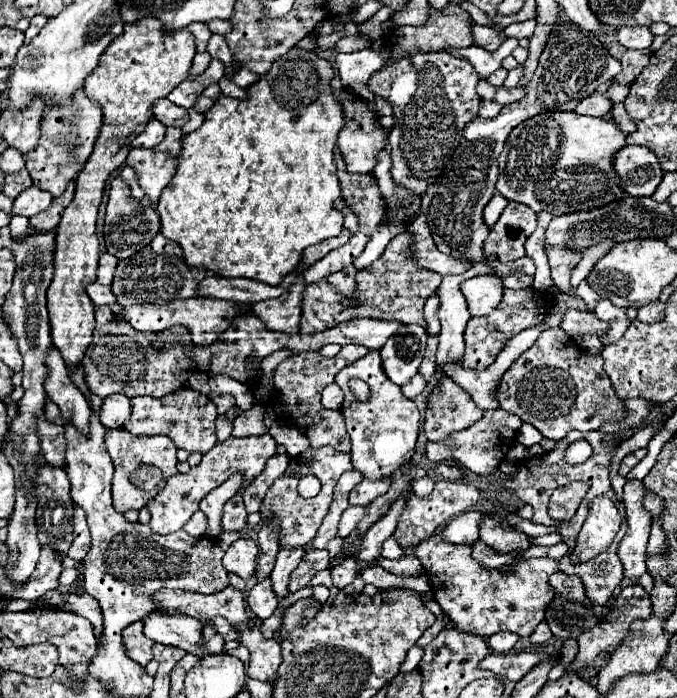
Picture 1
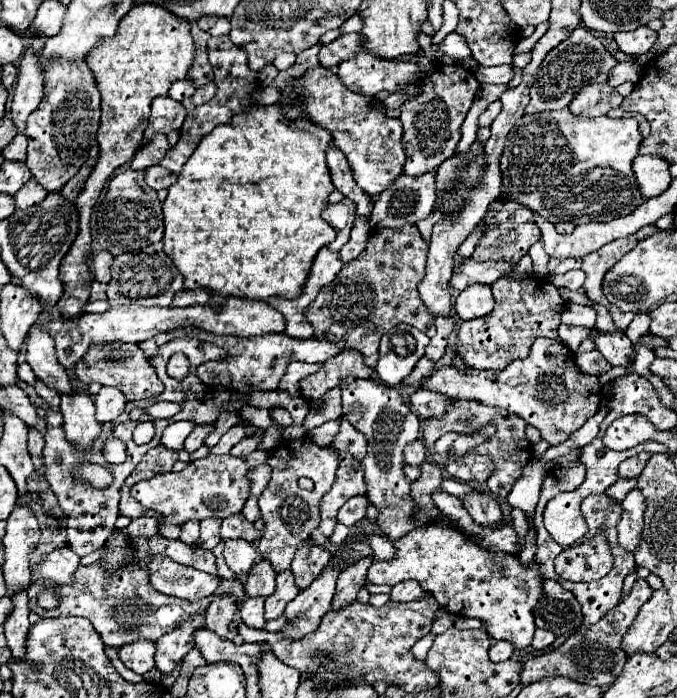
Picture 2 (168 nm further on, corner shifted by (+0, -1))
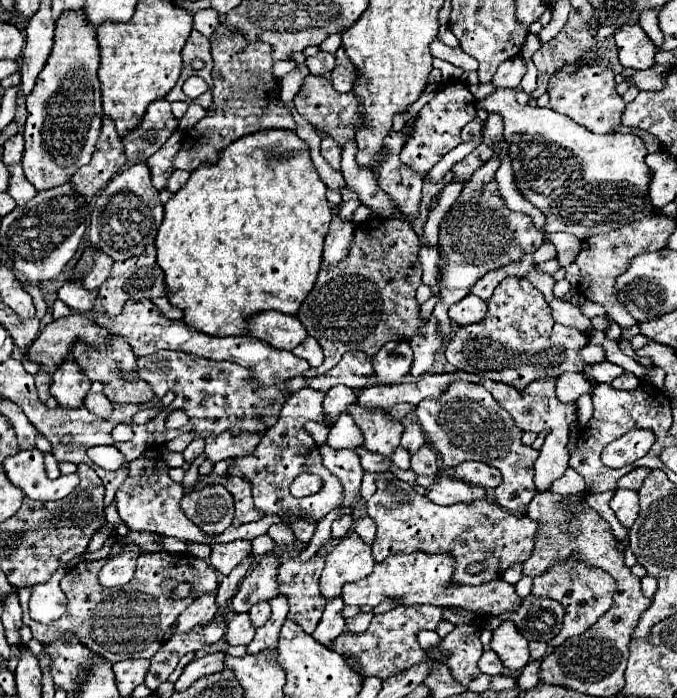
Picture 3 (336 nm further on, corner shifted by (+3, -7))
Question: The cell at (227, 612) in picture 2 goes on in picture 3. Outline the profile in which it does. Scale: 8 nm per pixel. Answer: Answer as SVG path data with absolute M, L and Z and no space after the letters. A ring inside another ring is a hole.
M247 557L247 561L243 561L239 567L235 567L235 571L231 571L231 575L223 577L223 581L221 581L219 589L217 589L217 597L215 597L215 603L217 603L221 615L227 615L227 607L231 603L231 597L235 595L239 583L243 581L243 577L247 575L247 571L251 569L253 563L255 563L255 559Z

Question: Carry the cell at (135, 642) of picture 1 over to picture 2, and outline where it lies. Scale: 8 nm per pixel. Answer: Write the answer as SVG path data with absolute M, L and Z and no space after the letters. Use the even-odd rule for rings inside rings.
M142 639L118 649L120 661L138 675L144 675L150 669L154 669L154 653L156 645L152 641L142 641Z

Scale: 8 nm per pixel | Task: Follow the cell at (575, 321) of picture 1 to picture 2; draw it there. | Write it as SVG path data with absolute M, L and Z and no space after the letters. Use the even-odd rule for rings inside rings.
M592 329L590 339L598 345L598 351L614 367L626 367L626 357L630 357L630 353L634 353L632 343L624 333L600 333L600 331Z

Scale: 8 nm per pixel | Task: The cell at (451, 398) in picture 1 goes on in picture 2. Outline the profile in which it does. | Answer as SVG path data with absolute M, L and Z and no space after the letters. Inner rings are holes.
M418 389L416 393L410 395L410 405L416 415L428 419L428 417L440 417L446 413L446 405L452 401L448 397L442 397L440 393Z

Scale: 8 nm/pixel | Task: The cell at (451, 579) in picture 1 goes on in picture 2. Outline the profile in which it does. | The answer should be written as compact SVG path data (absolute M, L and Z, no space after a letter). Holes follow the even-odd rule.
M448 525L412 529L408 535L398 539L394 547L394 559L372 563L366 575L366 585L386 583L392 587L408 579L418 581L420 587L432 593L446 611L484 621L484 629L492 639L510 641L516 649L530 645L536 629L532 609L542 597L538 565L522 567L516 555L486 551Z

